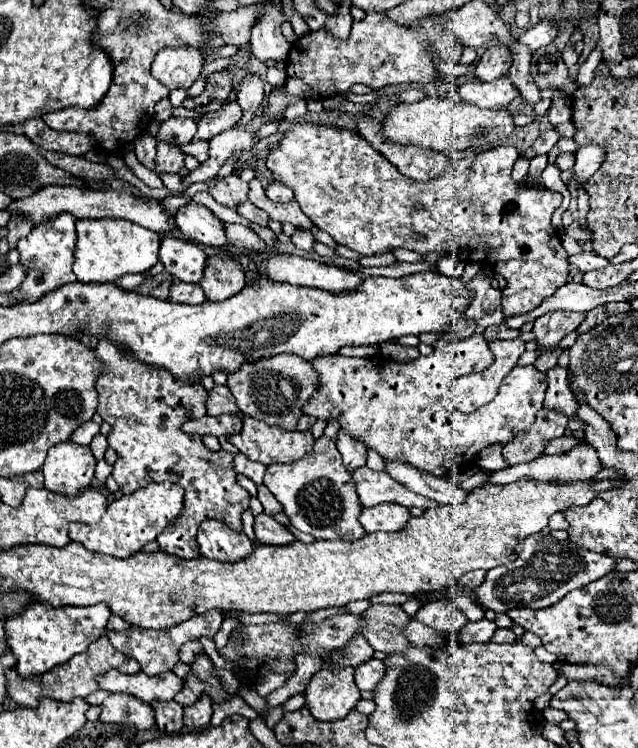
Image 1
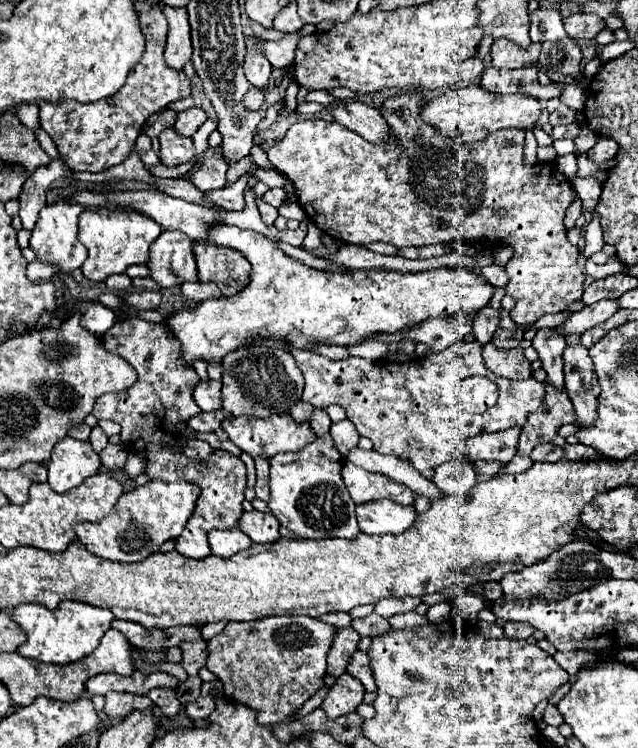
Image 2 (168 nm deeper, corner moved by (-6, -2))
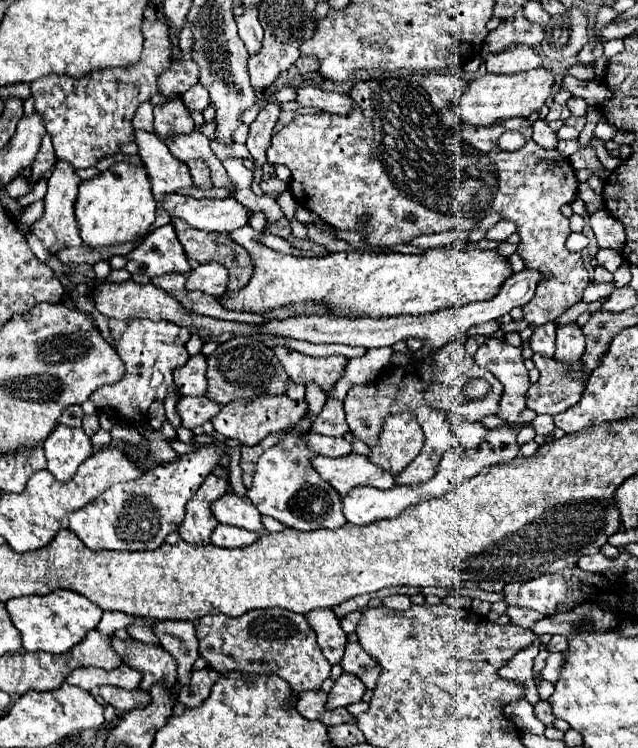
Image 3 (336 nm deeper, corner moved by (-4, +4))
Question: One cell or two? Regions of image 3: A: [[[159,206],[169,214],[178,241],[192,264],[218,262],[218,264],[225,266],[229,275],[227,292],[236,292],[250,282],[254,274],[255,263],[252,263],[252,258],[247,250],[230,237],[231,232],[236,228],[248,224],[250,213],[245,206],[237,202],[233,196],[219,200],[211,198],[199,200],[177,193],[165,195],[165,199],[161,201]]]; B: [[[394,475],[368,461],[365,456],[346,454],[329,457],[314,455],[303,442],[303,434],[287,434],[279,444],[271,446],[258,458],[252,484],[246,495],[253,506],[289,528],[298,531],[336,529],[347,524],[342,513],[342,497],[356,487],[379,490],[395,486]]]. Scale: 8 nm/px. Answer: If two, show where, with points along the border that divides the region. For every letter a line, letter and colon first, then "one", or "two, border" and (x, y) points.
A: two, border (170, 218), (176, 216), (192, 227), (207, 231), (227, 232), (229, 234)
B: two, border (315, 455), (310, 460), (313, 469), (341, 497)

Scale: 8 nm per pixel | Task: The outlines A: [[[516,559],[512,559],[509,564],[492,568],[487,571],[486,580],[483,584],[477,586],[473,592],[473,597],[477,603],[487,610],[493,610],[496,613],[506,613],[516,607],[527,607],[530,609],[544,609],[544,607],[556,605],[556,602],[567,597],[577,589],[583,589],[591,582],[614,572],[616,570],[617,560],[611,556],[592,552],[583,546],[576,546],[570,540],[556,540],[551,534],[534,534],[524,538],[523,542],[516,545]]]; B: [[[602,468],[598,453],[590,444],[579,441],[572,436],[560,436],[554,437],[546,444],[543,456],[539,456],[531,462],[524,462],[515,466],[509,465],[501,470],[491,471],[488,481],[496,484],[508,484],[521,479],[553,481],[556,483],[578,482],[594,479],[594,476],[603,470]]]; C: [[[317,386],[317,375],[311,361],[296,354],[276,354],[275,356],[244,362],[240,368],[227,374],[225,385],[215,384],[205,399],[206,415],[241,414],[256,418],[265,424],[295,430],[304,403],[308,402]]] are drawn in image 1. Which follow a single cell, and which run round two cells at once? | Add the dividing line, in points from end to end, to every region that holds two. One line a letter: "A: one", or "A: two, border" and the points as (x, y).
A: one
B: two, border (579, 442), (567, 451), (543, 455)
C: two, border (224, 385), (229, 390), (236, 408), (241, 413)

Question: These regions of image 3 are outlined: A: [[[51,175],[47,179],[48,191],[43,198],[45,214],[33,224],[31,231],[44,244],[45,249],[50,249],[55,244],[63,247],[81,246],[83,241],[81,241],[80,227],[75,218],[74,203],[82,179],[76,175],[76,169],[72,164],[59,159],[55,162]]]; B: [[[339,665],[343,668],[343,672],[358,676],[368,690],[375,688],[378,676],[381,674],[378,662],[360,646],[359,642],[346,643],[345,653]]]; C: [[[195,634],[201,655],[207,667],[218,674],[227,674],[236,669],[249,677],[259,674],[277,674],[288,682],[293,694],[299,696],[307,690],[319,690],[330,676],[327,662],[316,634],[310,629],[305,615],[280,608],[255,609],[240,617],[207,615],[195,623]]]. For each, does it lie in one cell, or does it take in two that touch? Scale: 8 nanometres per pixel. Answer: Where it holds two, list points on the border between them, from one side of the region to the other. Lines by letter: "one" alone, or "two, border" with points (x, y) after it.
A: one
B: one
C: one

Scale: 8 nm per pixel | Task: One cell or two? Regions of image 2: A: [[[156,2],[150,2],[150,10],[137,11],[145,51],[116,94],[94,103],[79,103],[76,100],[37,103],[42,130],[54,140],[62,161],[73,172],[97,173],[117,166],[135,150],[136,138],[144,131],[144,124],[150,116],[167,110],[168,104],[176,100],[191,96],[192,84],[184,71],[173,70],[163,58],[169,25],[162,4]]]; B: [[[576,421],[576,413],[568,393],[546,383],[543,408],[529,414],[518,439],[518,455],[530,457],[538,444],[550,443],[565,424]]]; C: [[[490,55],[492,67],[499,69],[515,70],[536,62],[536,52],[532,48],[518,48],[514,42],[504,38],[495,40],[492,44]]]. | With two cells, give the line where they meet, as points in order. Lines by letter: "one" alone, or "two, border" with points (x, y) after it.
A: one
B: one
C: one

